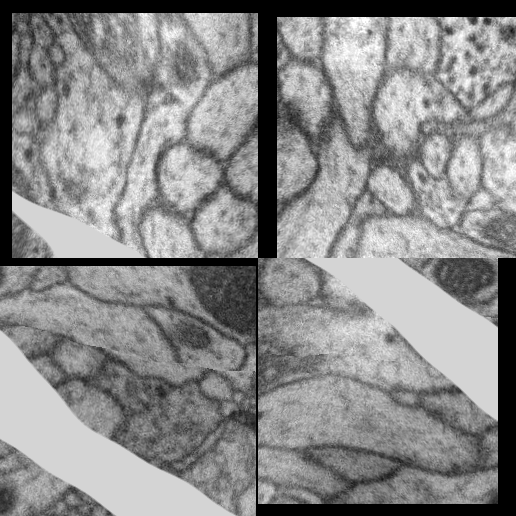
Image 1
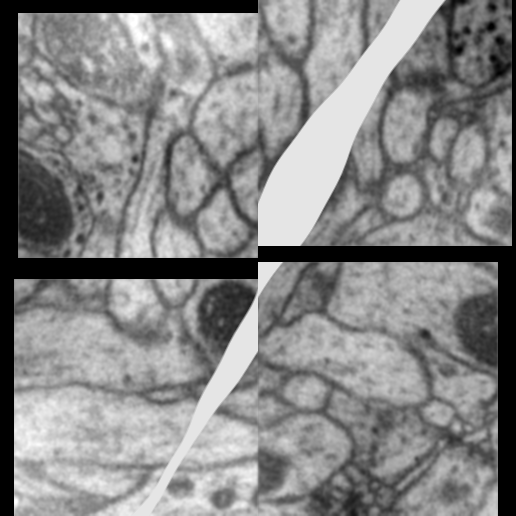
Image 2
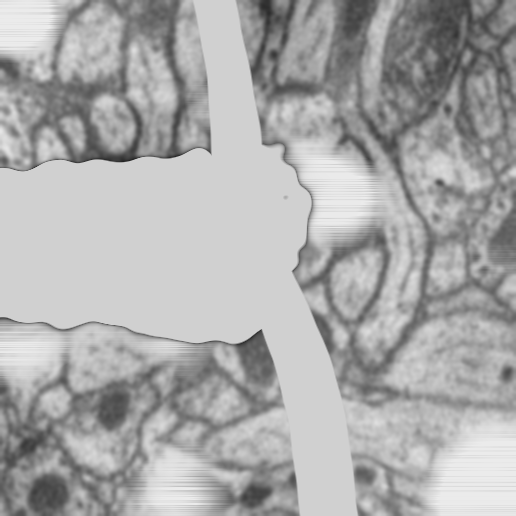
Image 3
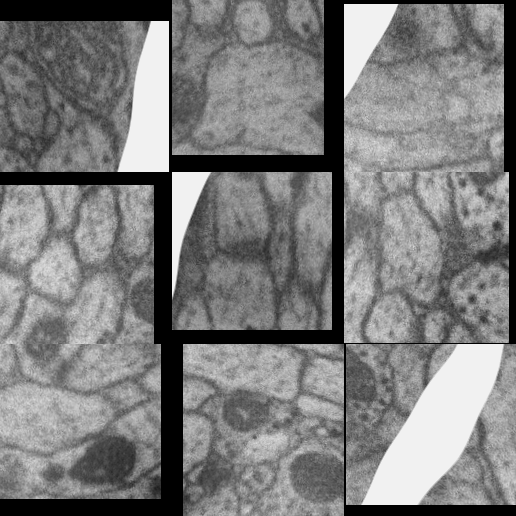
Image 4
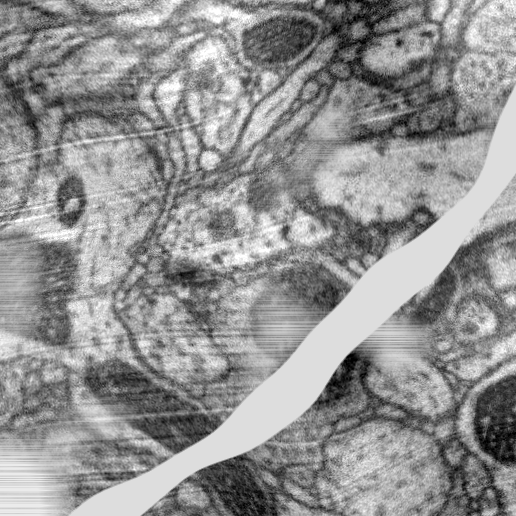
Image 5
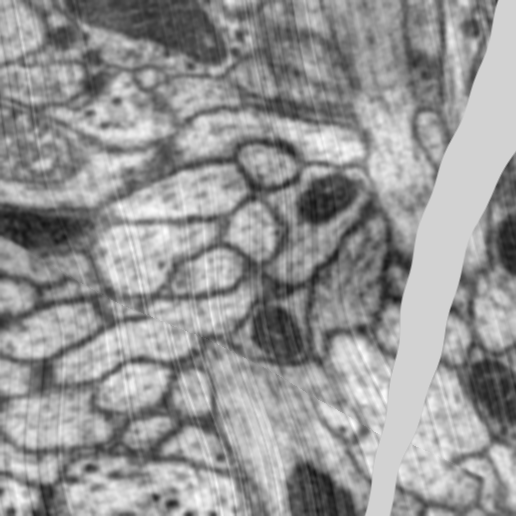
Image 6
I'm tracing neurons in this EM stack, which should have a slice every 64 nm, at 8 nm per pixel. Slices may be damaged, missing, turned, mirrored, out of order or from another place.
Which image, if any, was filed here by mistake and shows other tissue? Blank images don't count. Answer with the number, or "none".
5

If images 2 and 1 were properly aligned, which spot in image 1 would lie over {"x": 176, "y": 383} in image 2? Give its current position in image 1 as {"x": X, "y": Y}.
{"x": 414, "y": 387}

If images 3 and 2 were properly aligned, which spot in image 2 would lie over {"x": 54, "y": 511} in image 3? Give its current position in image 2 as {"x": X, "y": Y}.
{"x": 446, "y": 509}

